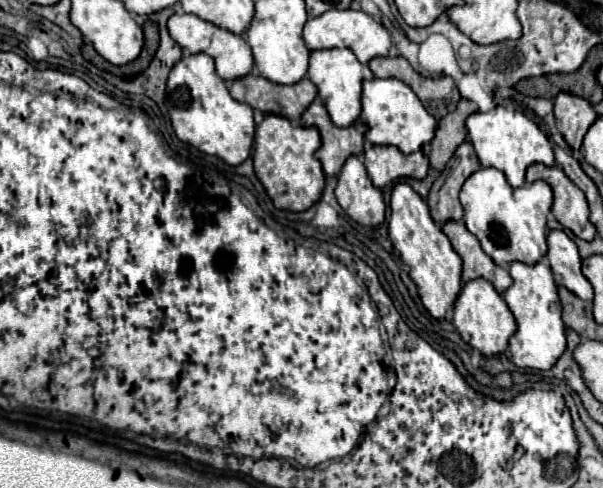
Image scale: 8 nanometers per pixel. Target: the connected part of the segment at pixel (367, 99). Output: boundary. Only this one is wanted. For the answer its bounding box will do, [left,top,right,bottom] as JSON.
[360,78,438,154]

